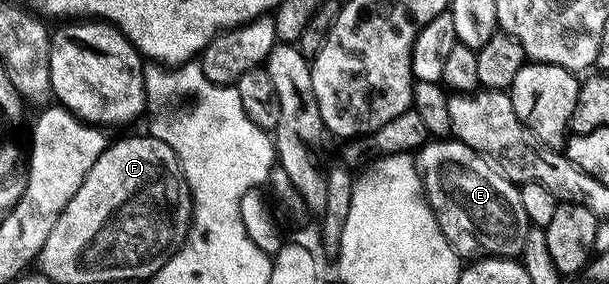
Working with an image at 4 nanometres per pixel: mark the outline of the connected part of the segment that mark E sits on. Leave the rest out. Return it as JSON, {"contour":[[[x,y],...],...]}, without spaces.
{"contour":[[[433,138],[426,142],[419,149],[415,156],[418,169],[423,173],[423,183],[425,185],[425,198],[428,200],[431,210],[435,214],[435,218],[439,222],[439,226],[443,230],[443,234],[447,238],[447,242],[451,242],[451,246],[456,248],[458,253],[465,258],[517,258],[525,251],[525,243],[528,240],[528,234],[531,231],[531,225],[527,218],[527,210],[523,210],[523,198],[521,197],[521,189],[518,185],[512,184],[507,178],[503,178],[503,174],[496,172],[488,162],[479,154],[475,154],[475,150],[471,150],[471,146],[467,146],[463,142],[459,142],[456,138]]]}

